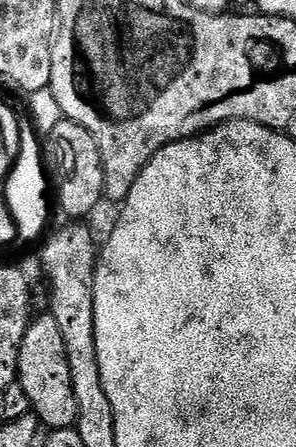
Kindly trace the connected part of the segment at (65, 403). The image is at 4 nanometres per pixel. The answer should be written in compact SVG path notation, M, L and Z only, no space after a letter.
M44 314L31 321L20 346L20 353L16 362L16 380L26 392L26 398L30 400L30 406L37 420L45 429L70 428L76 422L76 399L74 398L74 386L70 378L70 364L66 362L66 348L62 346L62 334L58 331L58 322L54 322L51 314Z

